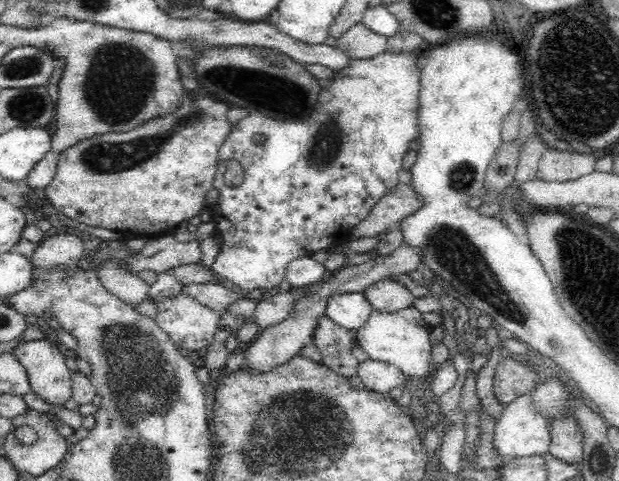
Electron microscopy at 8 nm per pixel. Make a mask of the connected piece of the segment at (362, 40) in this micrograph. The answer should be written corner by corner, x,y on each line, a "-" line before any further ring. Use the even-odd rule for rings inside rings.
362,23
355,24
338,38
338,48
351,60
371,59
387,52
387,38

